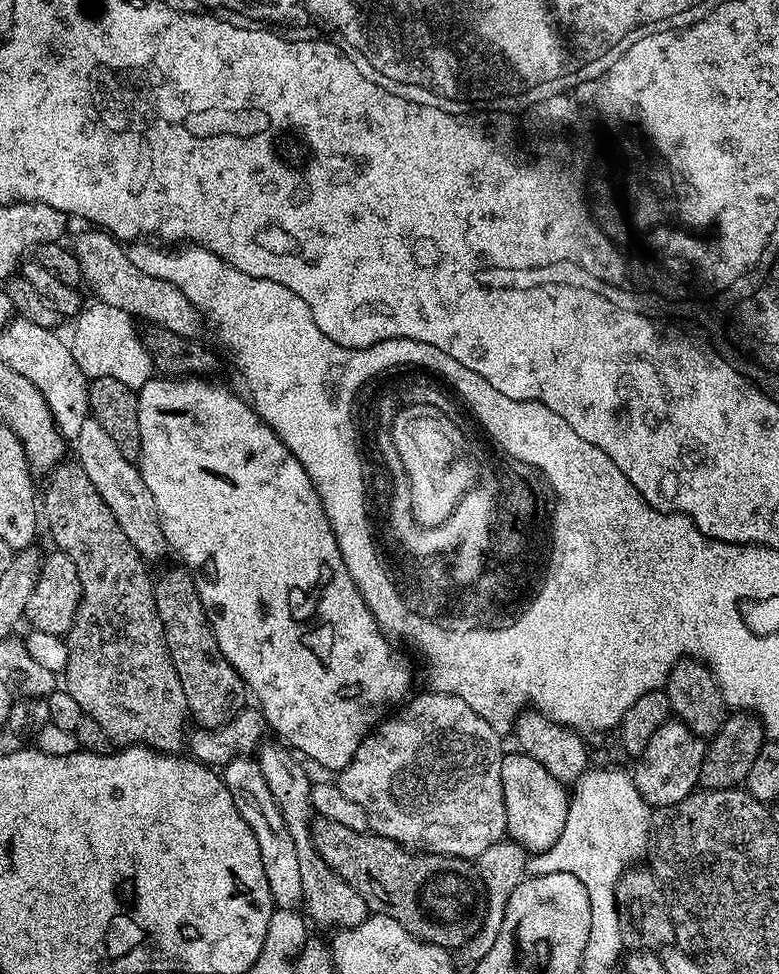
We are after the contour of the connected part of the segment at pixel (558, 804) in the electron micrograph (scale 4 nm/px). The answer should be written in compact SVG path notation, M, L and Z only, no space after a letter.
M509 751L502 758L502 798L506 806L506 832L512 840L532 854L544 852L558 842L558 834L566 826L570 792L542 762L534 762L525 752Z

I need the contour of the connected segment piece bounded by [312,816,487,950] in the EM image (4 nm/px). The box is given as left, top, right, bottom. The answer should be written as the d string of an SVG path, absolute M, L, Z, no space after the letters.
M316 816L312 821L312 841L314 850L362 898L373 913L389 916L398 921L410 935L416 936L426 944L436 944L440 948L461 949L482 926L486 914L487 894L484 889L479 870L472 860L464 860L461 856L447 856L433 852L417 852L411 848L403 848L385 836L377 836L369 830L359 832L349 830L338 822L330 822L330 818Z

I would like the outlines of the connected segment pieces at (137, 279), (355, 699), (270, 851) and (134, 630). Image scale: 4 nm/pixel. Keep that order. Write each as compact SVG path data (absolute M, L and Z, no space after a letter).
M95 226L80 232L70 241L70 247L78 258L80 275L83 283L93 292L95 299L106 306L114 306L141 321L149 320L152 326L169 328L174 334L182 334L193 338L199 337L202 317L198 309L190 302L178 286L165 280L150 278L150 274L142 274L134 262L130 262L128 249L117 240L111 232L103 231Z
M208 378L147 380L138 390L138 467L154 498L154 506L158 506L158 518L166 534L168 547L180 555L179 563L194 573L198 598L202 598L202 606L208 611L214 638L218 638L222 654L226 654L230 666L234 666L236 673L244 680L245 689L251 695L252 692L256 695L255 703L264 715L265 725L271 731L273 728L281 736L277 737L301 757L309 756L324 768L339 770L347 766L368 733L385 719L384 704L392 704L400 699L403 701L409 695L412 672L392 653L388 645L389 637L380 629L362 594L354 586L354 578L350 578L350 570L346 570L346 562L342 562L342 550L338 550L336 530L326 518L327 511L320 501L320 490L314 486L310 474L306 474L304 463L280 441L274 430L270 430L268 421L261 418L251 403L241 396L235 396L228 388L219 388L216 382Z
M248 756L233 757L223 765L222 775L226 790L230 790L230 798L234 798L238 814L242 814L242 818L246 818L246 826L254 830L258 854L262 854L262 870L266 870L266 882L270 886L273 905L277 909L299 909L304 903L304 895L294 838L290 838L290 830L286 830L286 822L282 822L282 810L278 810L278 802L274 802L274 794L270 794L266 778L262 778L259 759Z
M61 462L51 472L47 473L46 480L48 480L48 485L42 488L42 520L43 523L44 520L48 523L48 528L52 531L52 540L56 543L53 545L59 551L67 554L74 562L74 566L78 566L78 582L80 583L80 605L72 622L72 628L66 633L68 657L62 673L63 687L81 706L83 715L94 718L98 722L98 726L102 726L102 730L106 730L106 734L111 738L113 745L143 746L152 748L155 752L179 753L186 744L184 723L189 723L190 713L186 694L182 694L182 682L178 682L178 670L174 670L174 662L170 658L170 650L166 646L164 627L158 618L158 610L152 593L153 573L148 573L149 565L138 554L138 550L134 550L130 538L126 538L122 526L118 526L117 520L114 519L114 514L110 514L110 506L106 506L106 502L102 502L102 494L98 494L98 490L94 490L94 482L90 482L90 478L86 478L86 470L82 470L80 464Z

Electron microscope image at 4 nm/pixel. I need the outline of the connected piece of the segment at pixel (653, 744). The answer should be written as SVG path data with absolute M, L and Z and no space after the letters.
M670 718L665 724L658 726L658 730L654 730L654 738L646 742L646 750L635 761L636 772L631 773L638 794L642 794L642 798L653 809L682 802L682 798L697 791L705 747L705 741L695 736L683 720Z

